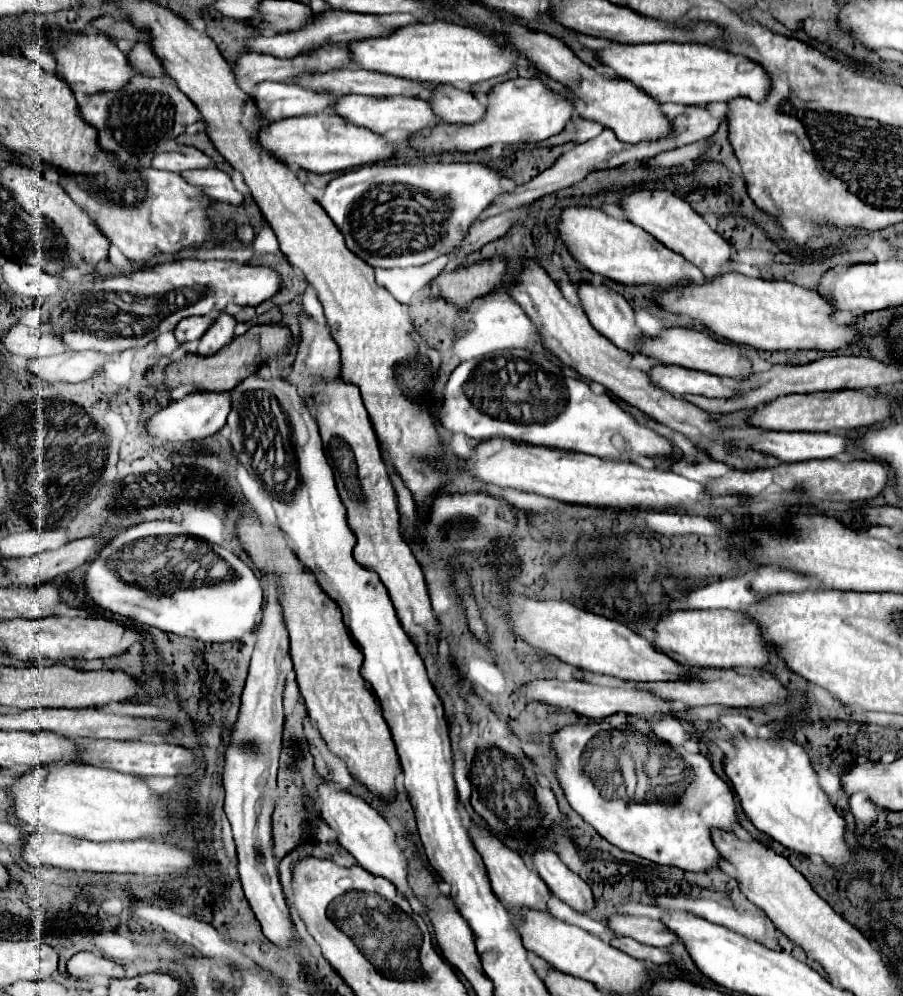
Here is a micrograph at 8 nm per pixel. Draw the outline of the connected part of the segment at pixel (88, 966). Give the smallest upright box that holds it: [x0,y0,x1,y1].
[67,952,125,978]

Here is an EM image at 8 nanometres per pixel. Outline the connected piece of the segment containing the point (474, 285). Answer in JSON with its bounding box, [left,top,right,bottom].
[433,258,507,310]

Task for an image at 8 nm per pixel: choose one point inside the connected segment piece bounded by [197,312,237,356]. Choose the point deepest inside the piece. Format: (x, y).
(220, 333)

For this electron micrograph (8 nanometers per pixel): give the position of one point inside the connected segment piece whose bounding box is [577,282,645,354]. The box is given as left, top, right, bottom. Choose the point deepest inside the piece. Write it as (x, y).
(608, 311)

